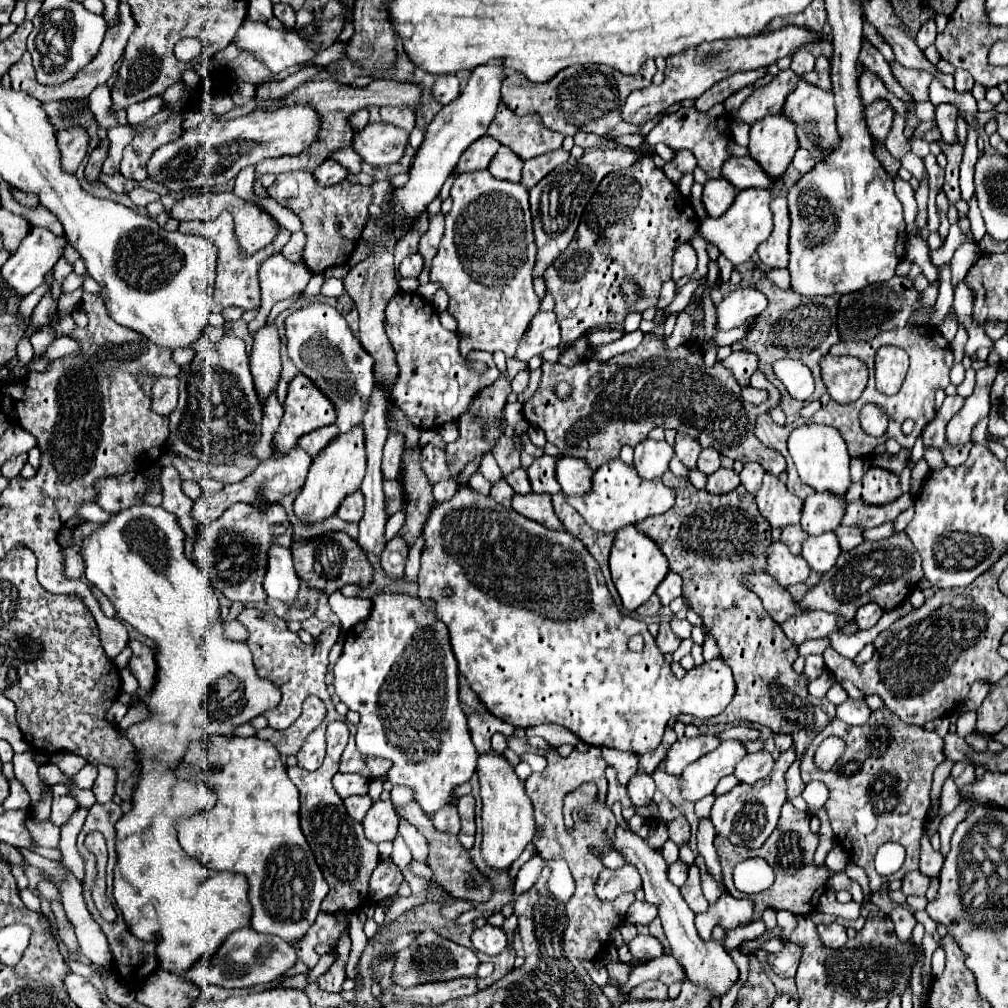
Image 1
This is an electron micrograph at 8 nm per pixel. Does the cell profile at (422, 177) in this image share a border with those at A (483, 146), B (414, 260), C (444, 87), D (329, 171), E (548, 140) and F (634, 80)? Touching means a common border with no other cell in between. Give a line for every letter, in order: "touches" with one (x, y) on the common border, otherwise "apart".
A: touches (466, 150)
B: apart
C: touches (455, 98)
D: apart
E: touches (493, 117)
F: touches (501, 85)

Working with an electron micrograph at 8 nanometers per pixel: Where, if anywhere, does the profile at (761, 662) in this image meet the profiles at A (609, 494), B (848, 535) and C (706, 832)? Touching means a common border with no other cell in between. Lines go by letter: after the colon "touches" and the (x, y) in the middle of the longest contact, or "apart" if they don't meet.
A: touches (660, 513)
B: apart
C: apart

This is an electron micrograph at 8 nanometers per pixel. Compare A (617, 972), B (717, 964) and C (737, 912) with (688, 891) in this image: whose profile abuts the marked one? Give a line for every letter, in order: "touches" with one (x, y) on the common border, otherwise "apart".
A: apart
B: touches (686, 902)
C: touches (703, 912)

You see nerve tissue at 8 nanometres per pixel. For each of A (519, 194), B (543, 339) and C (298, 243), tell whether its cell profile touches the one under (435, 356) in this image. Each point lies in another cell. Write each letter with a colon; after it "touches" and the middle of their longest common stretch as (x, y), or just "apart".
A: touches (469, 353)
B: apart
C: apart

